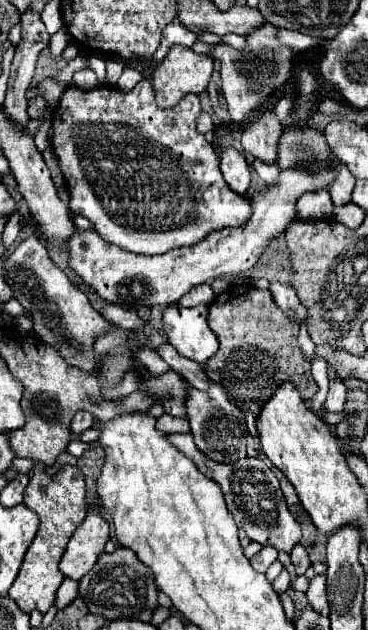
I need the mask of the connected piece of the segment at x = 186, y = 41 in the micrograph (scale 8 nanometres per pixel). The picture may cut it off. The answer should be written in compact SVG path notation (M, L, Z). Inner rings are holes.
M175 19L163 29L160 46L152 58L136 58L136 60L144 64L156 64L165 58L167 51L175 44L191 48L197 36L185 26L180 25L182 24L179 20Z

